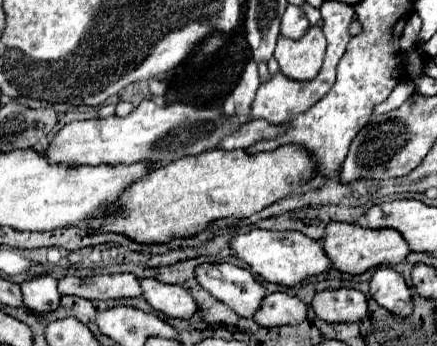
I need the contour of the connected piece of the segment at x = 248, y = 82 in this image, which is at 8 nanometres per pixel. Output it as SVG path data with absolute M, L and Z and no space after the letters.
M249 59L249 61L247 61L247 67L245 67L245 71L243 71L243 75L241 75L235 91L233 91L233 95L235 95L235 105L237 105L235 111L241 115L241 117L239 117L241 123L243 123L243 113L249 111L249 105L251 105L251 101L253 101L253 97L255 97L257 85L259 85L257 65L255 65L253 59Z

